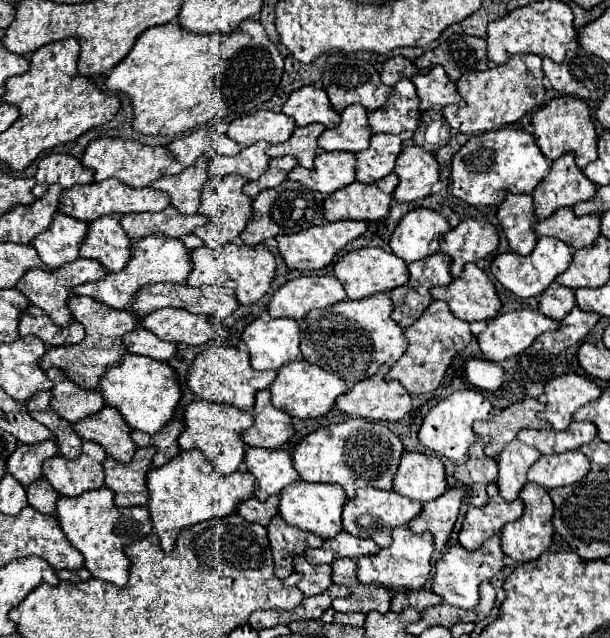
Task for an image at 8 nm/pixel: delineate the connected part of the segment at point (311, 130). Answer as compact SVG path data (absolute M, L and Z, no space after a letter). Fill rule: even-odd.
M309 124L303 128L295 128L295 132L291 134L291 138L287 142L275 144L269 148L269 158L293 154L293 156L297 156L297 160L303 168L313 168L315 156L319 152L317 140L323 130L325 130L323 124Z

